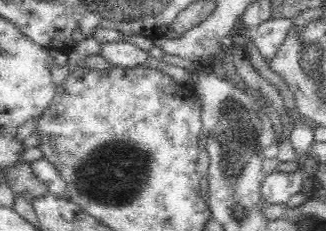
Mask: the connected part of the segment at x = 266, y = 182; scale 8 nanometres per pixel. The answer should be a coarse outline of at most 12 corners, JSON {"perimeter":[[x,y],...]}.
{"perimeter":[[279,169],[262,176],[262,203],[286,203],[307,175]]}

